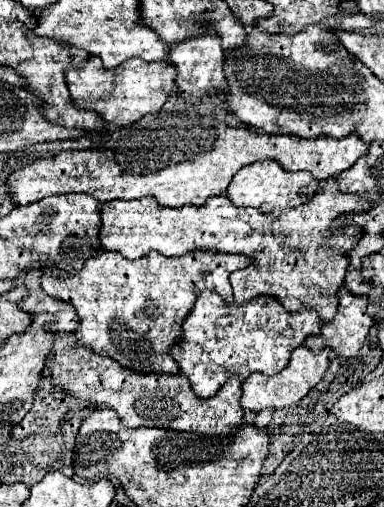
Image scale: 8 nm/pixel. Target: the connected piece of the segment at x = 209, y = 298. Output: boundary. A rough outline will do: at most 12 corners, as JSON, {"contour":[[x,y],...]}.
{"contour":[[204,290],[170,348],[200,398],[278,374],[316,310]]}

